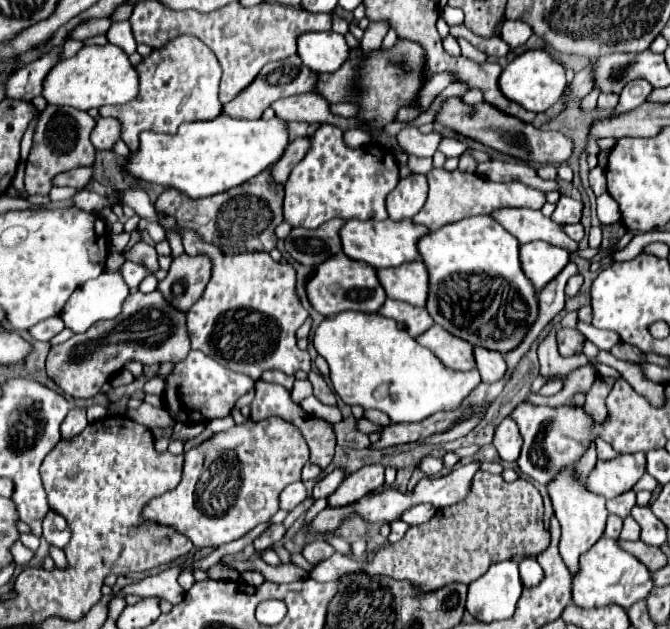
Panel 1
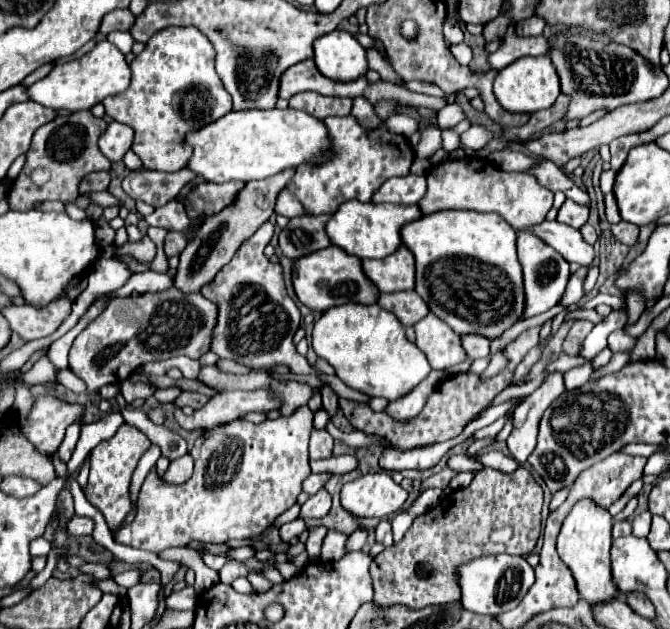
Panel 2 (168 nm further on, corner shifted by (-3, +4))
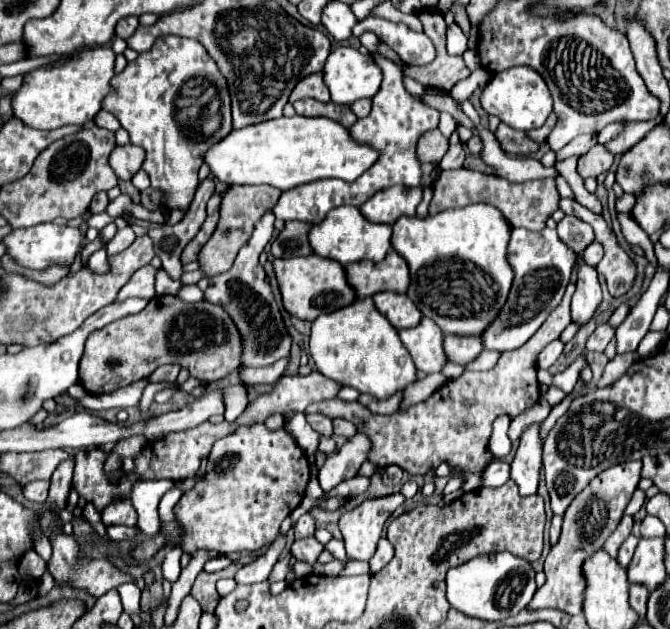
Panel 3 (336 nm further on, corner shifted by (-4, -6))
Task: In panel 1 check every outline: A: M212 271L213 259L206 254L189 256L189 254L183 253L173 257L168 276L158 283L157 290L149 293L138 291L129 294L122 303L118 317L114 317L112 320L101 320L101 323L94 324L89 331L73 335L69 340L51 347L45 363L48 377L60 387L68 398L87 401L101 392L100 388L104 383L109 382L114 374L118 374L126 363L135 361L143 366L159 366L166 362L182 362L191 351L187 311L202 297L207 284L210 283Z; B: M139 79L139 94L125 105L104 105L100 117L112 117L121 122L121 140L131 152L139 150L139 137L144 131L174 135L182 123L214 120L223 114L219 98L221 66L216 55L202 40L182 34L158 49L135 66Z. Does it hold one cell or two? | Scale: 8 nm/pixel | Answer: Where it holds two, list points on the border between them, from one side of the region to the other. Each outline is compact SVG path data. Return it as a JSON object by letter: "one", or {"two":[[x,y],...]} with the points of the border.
{"A":{"two":[[157,290],[162,293],[166,300],[186,311]]},"B":"one"}

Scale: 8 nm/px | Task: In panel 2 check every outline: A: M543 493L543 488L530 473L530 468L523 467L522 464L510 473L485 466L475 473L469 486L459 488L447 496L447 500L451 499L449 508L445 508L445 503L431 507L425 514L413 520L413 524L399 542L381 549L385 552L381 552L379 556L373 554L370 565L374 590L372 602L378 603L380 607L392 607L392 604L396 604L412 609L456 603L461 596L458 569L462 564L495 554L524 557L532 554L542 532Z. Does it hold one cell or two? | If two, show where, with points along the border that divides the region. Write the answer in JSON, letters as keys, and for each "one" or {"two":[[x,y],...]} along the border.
{"A":"one"}

